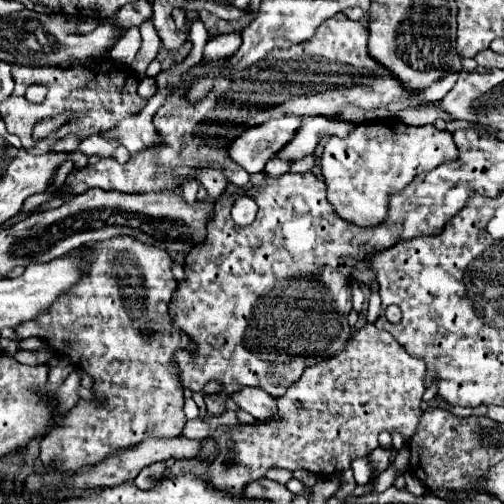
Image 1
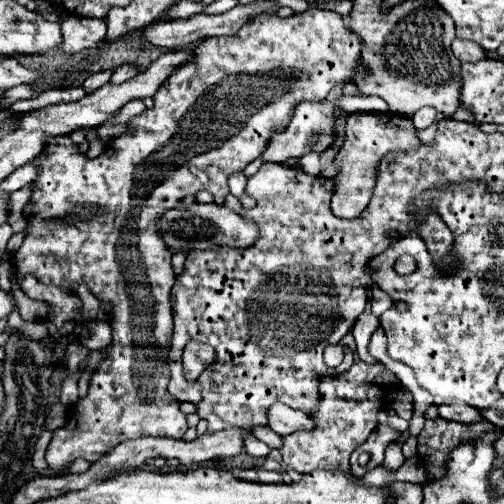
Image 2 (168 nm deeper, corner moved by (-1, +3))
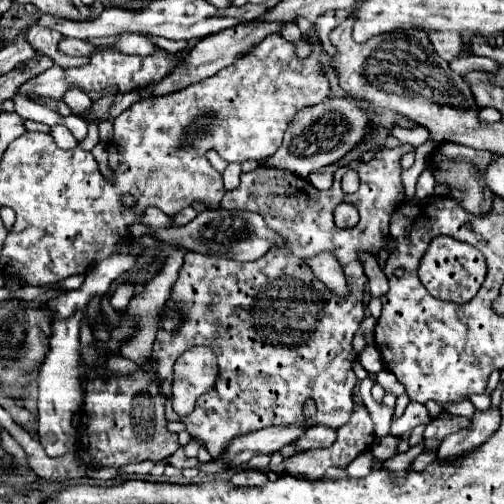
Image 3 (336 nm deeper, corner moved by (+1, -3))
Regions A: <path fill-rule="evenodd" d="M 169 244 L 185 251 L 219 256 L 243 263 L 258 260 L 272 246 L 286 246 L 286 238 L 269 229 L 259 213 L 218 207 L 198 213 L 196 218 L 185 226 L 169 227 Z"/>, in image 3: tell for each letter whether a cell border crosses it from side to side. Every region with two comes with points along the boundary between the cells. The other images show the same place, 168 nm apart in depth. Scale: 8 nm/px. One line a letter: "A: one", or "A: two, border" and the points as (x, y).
A: one

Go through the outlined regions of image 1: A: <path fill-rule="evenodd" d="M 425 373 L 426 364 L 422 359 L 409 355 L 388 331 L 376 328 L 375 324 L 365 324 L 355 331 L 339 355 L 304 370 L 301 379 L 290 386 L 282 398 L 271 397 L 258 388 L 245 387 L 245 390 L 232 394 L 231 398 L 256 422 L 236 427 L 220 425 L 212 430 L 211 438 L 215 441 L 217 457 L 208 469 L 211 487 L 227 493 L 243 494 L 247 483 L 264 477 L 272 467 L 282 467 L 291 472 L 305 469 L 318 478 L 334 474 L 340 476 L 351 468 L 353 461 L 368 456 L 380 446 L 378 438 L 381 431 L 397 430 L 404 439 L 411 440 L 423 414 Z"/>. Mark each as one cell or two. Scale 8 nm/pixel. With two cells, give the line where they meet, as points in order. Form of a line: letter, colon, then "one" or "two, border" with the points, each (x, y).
A: two, border (275, 398), (278, 416), (268, 421), (256, 422)

